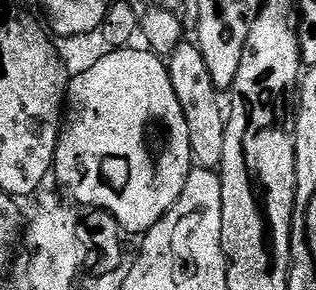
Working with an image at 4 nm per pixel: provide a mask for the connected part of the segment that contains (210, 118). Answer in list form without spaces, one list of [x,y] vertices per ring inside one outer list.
[[[180,43],[167,57],[170,85],[183,109],[183,119],[189,132],[189,155],[192,164],[198,169],[216,170],[221,164],[225,117],[223,109],[217,106],[217,93],[210,79],[207,65],[203,63],[201,52],[196,44]]]

